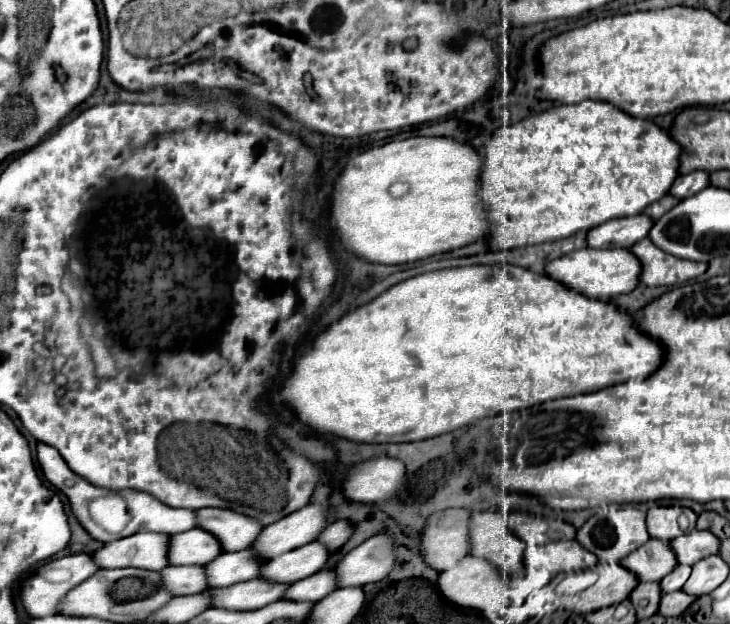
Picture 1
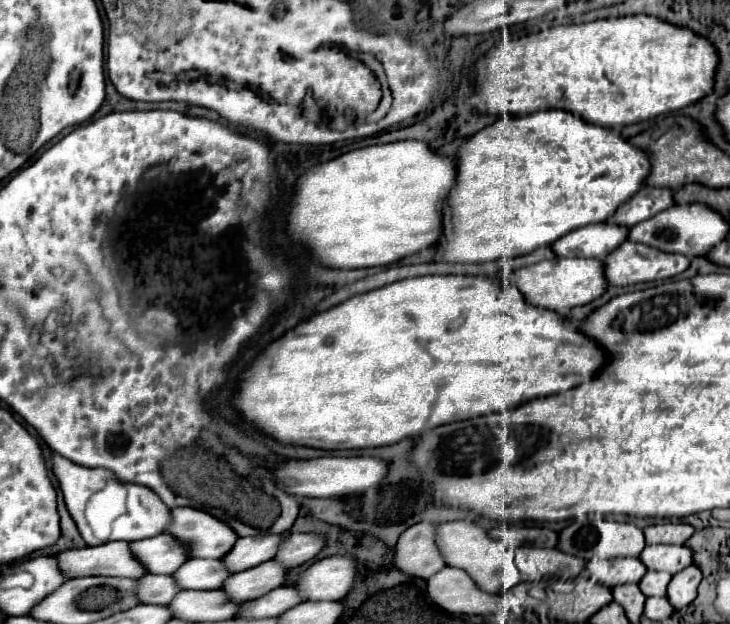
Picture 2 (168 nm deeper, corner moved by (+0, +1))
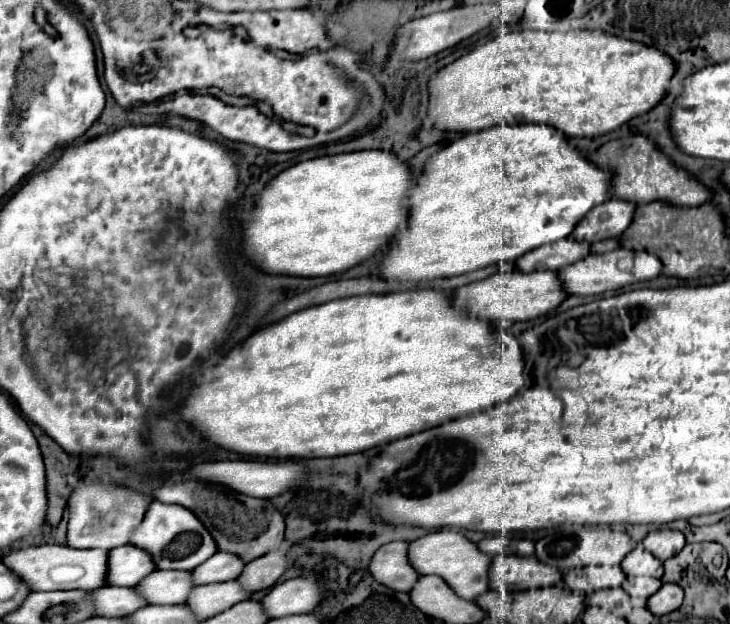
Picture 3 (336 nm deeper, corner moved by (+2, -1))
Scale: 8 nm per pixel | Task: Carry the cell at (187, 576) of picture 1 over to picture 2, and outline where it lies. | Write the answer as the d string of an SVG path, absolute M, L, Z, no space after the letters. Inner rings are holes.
M146 573L144 577L138 579L136 585L136 597L144 605L168 605L172 597L180 589L174 585L174 579L170 575L150 575Z

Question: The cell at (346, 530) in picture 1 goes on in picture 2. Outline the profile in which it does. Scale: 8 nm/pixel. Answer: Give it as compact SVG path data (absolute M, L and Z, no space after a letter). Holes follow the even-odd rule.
M290 533L288 539L284 539L274 555L274 561L278 565L284 565L286 569L298 567L312 557L320 553L324 547L324 537L316 533Z

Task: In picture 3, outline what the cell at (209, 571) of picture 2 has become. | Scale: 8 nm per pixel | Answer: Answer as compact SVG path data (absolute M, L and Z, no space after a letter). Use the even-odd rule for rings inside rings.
M154 571L136 587L150 605L184 603L194 589L192 571Z

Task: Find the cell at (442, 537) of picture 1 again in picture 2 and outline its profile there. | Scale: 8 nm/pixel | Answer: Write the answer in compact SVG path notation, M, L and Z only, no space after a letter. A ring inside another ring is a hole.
M418 523L408 527L394 547L394 567L408 577L428 579L444 565L434 543L436 525Z

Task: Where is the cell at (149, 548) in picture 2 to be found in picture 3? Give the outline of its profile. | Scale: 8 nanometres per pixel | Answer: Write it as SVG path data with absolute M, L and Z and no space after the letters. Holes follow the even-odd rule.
M122 545L110 551L108 559L108 585L134 587L156 569L148 551L140 551L132 545Z

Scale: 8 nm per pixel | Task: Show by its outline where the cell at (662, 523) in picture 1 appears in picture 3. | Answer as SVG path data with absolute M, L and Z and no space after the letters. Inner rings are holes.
M672 529L652 531L642 539L642 547L646 551L650 551L652 555L656 555L660 561L666 561L672 555L676 555L684 547L684 543L686 543L684 535L680 531L672 531Z

